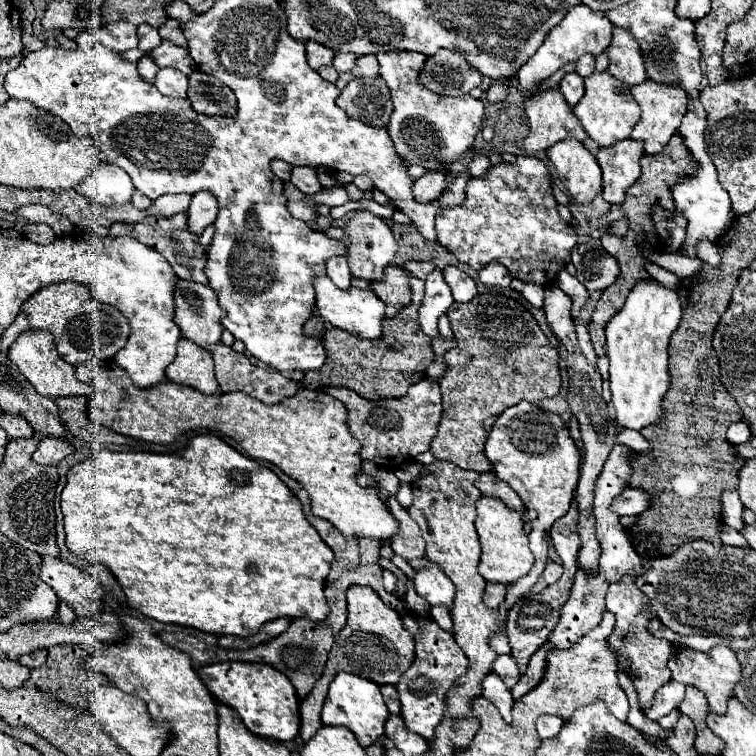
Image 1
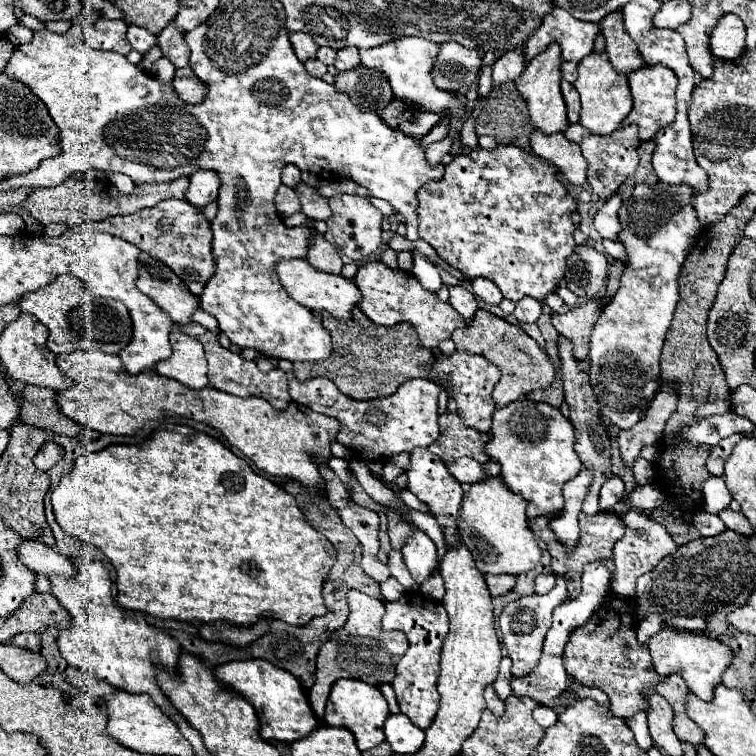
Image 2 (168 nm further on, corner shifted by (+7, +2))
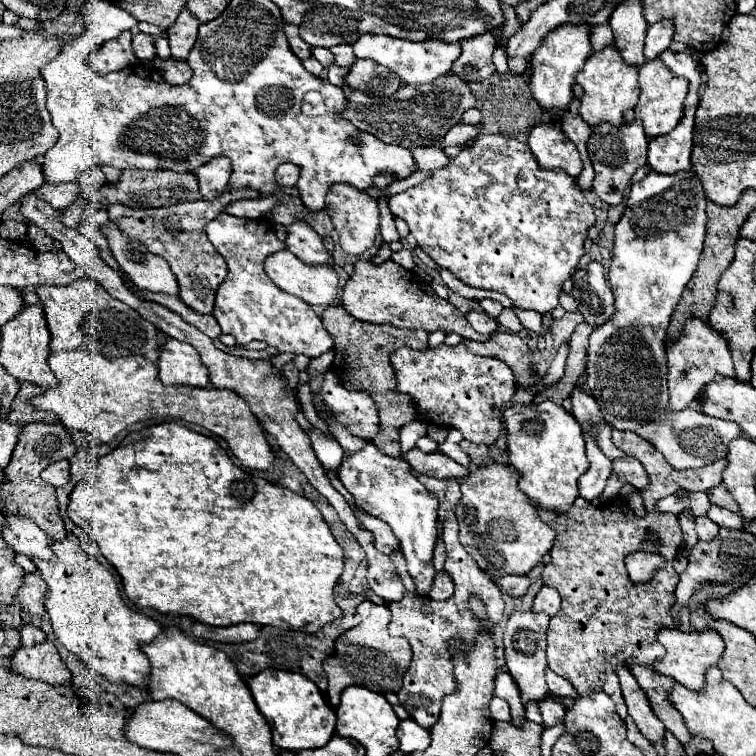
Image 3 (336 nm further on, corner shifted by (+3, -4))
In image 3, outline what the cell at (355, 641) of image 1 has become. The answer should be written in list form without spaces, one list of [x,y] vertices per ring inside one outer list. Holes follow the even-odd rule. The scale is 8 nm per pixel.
[[[364,600],[358,606],[358,614],[362,616],[362,622],[356,628],[350,628],[348,632],[340,634],[340,638],[334,644],[332,656],[324,660],[324,672],[328,676],[328,700],[334,708],[340,702],[342,690],[348,686],[362,686],[380,694],[398,692],[402,686],[402,676],[412,660],[408,640],[392,638],[388,634],[390,610],[386,604],[378,606]]]

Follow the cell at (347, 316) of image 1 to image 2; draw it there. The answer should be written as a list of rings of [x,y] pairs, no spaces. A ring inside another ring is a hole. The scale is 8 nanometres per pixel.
[[[284,260],[276,266],[276,272],[278,272],[278,278],[280,278],[282,286],[286,288],[286,292],[302,306],[306,306],[312,312],[330,312],[332,316],[336,316],[336,320],[354,324],[352,308],[360,302],[360,290],[356,288],[356,284],[352,280],[316,270],[306,260]]]

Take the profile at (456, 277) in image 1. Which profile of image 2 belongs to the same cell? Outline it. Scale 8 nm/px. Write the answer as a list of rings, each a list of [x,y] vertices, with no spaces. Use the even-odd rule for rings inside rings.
[[[456,284],[456,286],[448,286],[448,292],[450,292],[450,304],[454,306],[454,310],[470,320],[474,316],[474,312],[478,310],[478,302],[476,302],[476,296],[472,292],[468,292],[462,284]]]

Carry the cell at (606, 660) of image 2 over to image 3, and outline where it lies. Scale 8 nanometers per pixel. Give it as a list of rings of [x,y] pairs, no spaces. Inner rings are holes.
[[[612,430],[612,442],[624,454],[640,460],[648,472],[650,482],[640,490],[646,514],[636,516],[628,506],[628,500],[616,496],[600,506],[576,498],[572,508],[564,514],[538,508],[538,516],[558,534],[550,550],[552,560],[542,570],[544,584],[558,590],[562,596],[562,610],[550,618],[546,634],[548,666],[566,678],[580,696],[590,696],[594,689],[602,688],[616,702],[620,718],[624,718],[626,706],[614,668],[626,664],[630,658],[652,666],[664,656],[664,646],[656,640],[658,630],[680,628],[680,622],[670,616],[670,608],[674,606],[674,590],[678,584],[678,572],[672,568],[672,562],[682,546],[682,530],[680,524],[674,524],[674,514],[656,510],[656,502],[682,488],[707,492],[718,486],[722,482],[726,460],[712,462],[704,468],[676,472],[664,456],[638,434]],[[636,550],[648,550],[666,560],[664,568],[656,570],[650,582],[634,584],[628,578],[624,558]]]

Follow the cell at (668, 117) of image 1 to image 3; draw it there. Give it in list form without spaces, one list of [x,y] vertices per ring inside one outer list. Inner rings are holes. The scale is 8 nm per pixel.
[[[660,58],[644,62],[640,66],[640,100],[632,110],[626,112],[626,120],[634,120],[634,118],[642,120],[648,138],[668,134],[672,128],[676,128],[676,124],[682,118],[686,94],[688,94],[688,80],[672,74],[664,66],[664,62],[660,62]]]

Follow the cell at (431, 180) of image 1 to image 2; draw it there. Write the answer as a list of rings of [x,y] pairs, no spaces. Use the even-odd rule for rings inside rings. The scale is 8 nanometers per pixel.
[[[446,136],[446,138],[440,140],[440,142],[430,144],[430,146],[426,148],[426,160],[428,160],[428,164],[440,164],[442,158],[444,158],[444,154],[450,152],[450,148],[452,148],[450,136]]]

